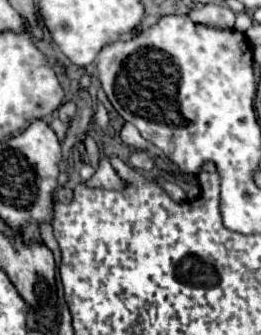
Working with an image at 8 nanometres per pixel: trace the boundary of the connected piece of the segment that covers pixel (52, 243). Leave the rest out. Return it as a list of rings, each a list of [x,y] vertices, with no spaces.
[[[42,222],[42,224],[40,224],[40,236],[42,236],[42,242],[44,242],[53,253],[56,267],[59,267],[61,263],[61,251],[56,238],[54,238],[54,234],[52,234],[50,222]]]

